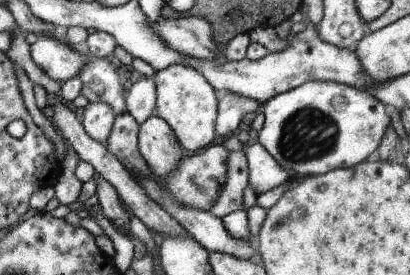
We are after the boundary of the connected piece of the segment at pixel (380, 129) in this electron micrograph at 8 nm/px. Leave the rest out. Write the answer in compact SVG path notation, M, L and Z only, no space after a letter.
M309 81L264 103L262 129L255 139L287 170L301 176L327 174L333 169L351 168L376 156L381 139L391 124L387 106L369 93L335 81Z

